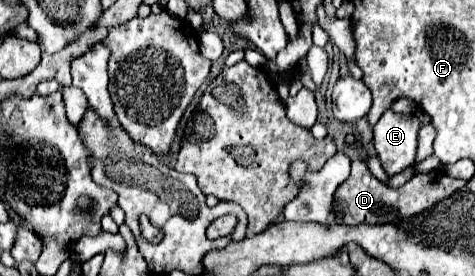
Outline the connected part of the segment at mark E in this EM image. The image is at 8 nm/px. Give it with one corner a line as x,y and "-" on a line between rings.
387,109
375,125
375,149
387,175
395,175
413,165
417,149
419,119

